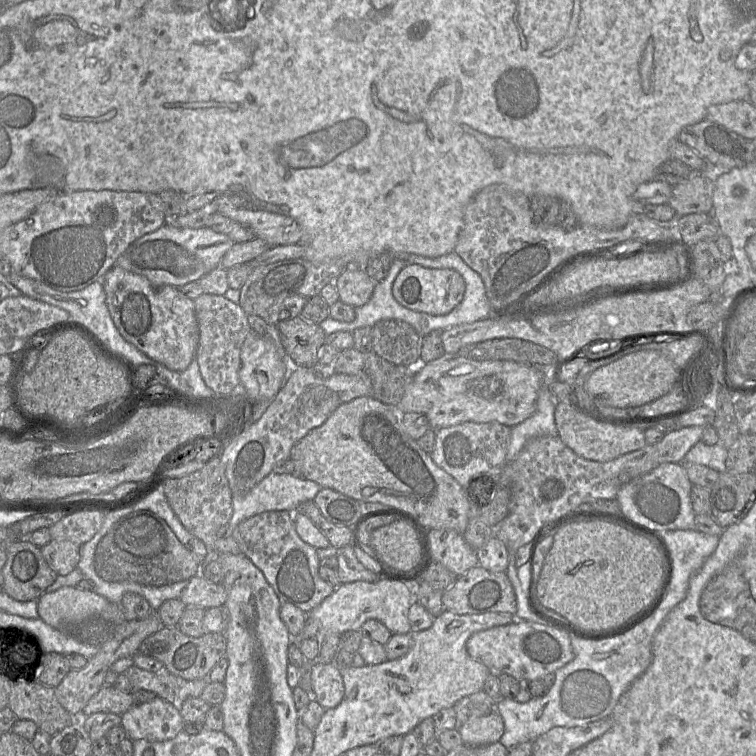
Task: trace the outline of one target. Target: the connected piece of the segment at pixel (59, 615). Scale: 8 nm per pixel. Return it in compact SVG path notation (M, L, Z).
M63 586L37 599L39 617L55 629L71 627L99 616L110 602L96 592Z

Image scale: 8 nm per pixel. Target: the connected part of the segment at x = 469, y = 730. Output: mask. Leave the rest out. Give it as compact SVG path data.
M496 711L469 719L458 731L464 746L486 746L497 743L504 733L504 722Z

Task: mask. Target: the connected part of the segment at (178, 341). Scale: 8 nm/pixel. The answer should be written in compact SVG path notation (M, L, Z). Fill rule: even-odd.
M114 265L102 280L106 305L123 338L173 371L184 371L195 359L199 327L194 300L173 286L155 287L146 277Z

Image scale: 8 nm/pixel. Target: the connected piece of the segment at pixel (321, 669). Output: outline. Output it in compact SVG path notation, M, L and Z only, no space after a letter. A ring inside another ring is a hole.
M313 663L311 681L314 699L325 709L335 708L340 704L345 687L335 663Z

